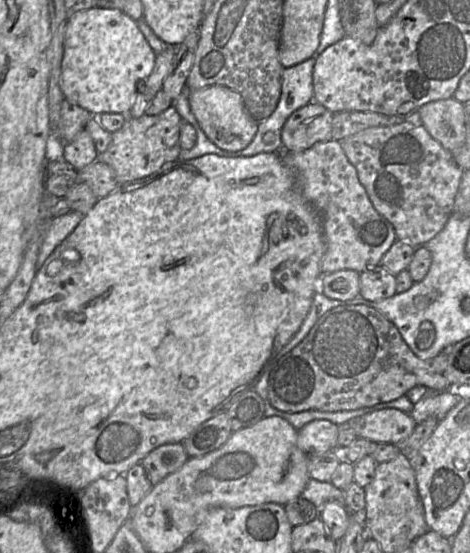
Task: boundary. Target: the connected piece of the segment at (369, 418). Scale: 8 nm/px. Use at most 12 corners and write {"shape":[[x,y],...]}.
{"shape":[[381,409],[348,421],[358,438],[399,444],[415,430],[412,416]]}

